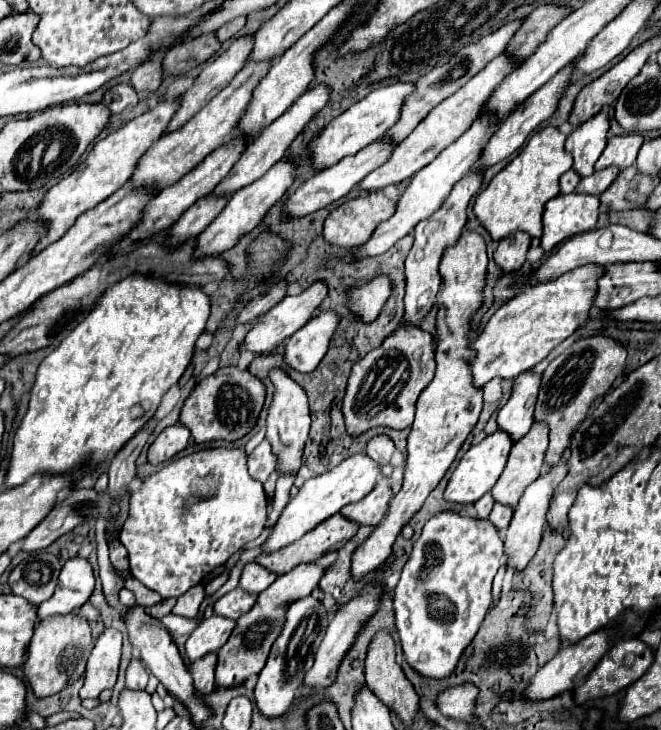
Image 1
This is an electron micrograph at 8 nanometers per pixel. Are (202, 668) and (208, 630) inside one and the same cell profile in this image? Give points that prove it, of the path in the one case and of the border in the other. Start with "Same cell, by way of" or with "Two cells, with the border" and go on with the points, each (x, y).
Two cells, with the border (190, 663), (195, 662), (197, 659), (203, 658), (208, 654), (218, 652)

